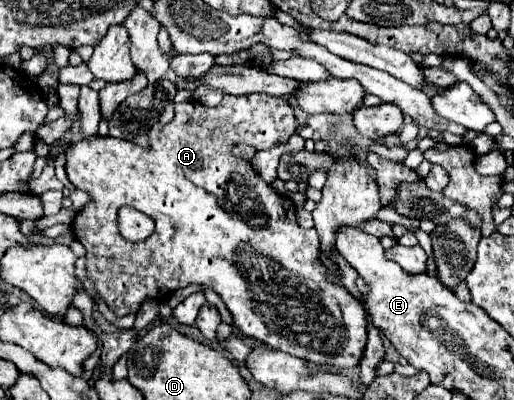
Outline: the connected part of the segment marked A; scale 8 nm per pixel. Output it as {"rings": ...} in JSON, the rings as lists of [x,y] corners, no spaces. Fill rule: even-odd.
{"rings":[[[226,94],[222,104],[218,104],[216,108],[208,108],[208,106],[204,106],[200,102],[182,102],[182,104],[174,106],[174,112],[176,112],[176,116],[174,116],[174,120],[170,124],[156,124],[156,128],[150,128],[150,132],[148,132],[150,146],[148,148],[142,148],[142,146],[138,146],[138,144],[134,144],[130,140],[122,140],[122,138],[114,138],[114,136],[92,136],[92,138],[84,138],[84,140],[80,140],[76,144],[70,144],[66,148],[66,174],[68,174],[68,180],[78,190],[84,190],[90,196],[88,204],[76,214],[74,222],[72,222],[72,230],[74,230],[76,240],[80,240],[84,244],[84,248],[86,248],[86,272],[88,272],[88,278],[94,284],[98,296],[108,304],[108,308],[116,316],[126,316],[126,314],[138,312],[140,304],[146,298],[156,298],[158,296],[156,300],[162,300],[160,296],[166,296],[166,294],[170,294],[170,292],[174,292],[178,288],[184,288],[188,284],[204,284],[206,288],[212,288],[224,300],[226,308],[230,310],[230,314],[234,318],[234,324],[238,326],[238,330],[242,334],[262,340],[272,350],[288,352],[288,354],[298,356],[298,358],[302,358],[306,362],[312,362],[312,364],[356,366],[360,362],[362,350],[366,346],[366,324],[368,324],[366,308],[336,278],[328,278],[324,274],[324,266],[318,260],[318,256],[320,256],[318,234],[316,234],[314,228],[304,230],[304,228],[298,226],[296,208],[294,208],[292,200],[288,196],[276,194],[276,190],[270,184],[262,182],[260,176],[254,172],[250,162],[236,160],[230,154],[230,150],[232,150],[232,146],[236,142],[246,142],[248,146],[254,146],[256,150],[266,150],[266,148],[286,144],[288,138],[294,134],[294,130],[298,126],[294,110],[288,104],[288,100],[276,98],[276,96],[270,96],[270,94],[246,94],[246,96],[230,96],[230,94]],[[124,204],[144,212],[146,216],[150,216],[156,222],[154,234],[150,238],[130,244],[120,236],[116,216],[118,216],[118,208],[124,206]]]}

